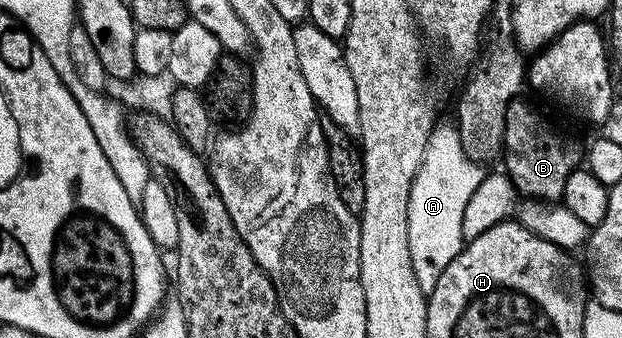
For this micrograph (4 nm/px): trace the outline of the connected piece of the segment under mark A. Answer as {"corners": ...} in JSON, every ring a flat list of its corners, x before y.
{"corners":[[438,123,430,134,426,152,422,156,422,164,414,176,414,181,411,182,410,201,407,202,407,242,410,248,411,266,422,292,426,294,432,292,435,282,439,282,439,274,443,274,443,270,451,266,451,262,465,247,463,212,486,175,486,169,482,165,474,164,464,154,456,127,452,123]]}

